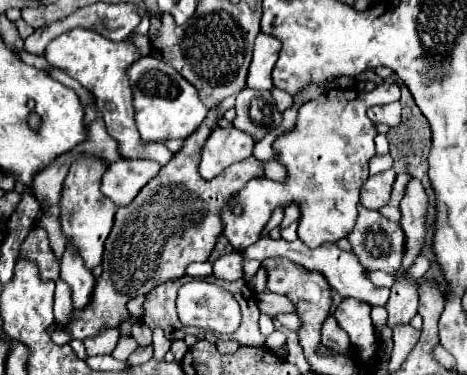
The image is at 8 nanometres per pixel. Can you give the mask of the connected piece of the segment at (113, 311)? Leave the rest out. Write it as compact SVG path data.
M210 109L204 123L186 139L174 159L166 163L146 187L142 187L130 205L118 207L114 227L104 245L104 273L96 281L94 303L90 303L86 311L74 311L70 321L62 327L72 339L86 339L94 335L98 327L106 327L106 323L118 327L128 317L126 303L130 301L130 295L146 295L166 279L184 277L190 263L208 261L210 251L222 233L220 209L250 177L262 175L262 163L248 157L210 181L200 177L200 149L212 127L216 127L218 117L218 109Z

